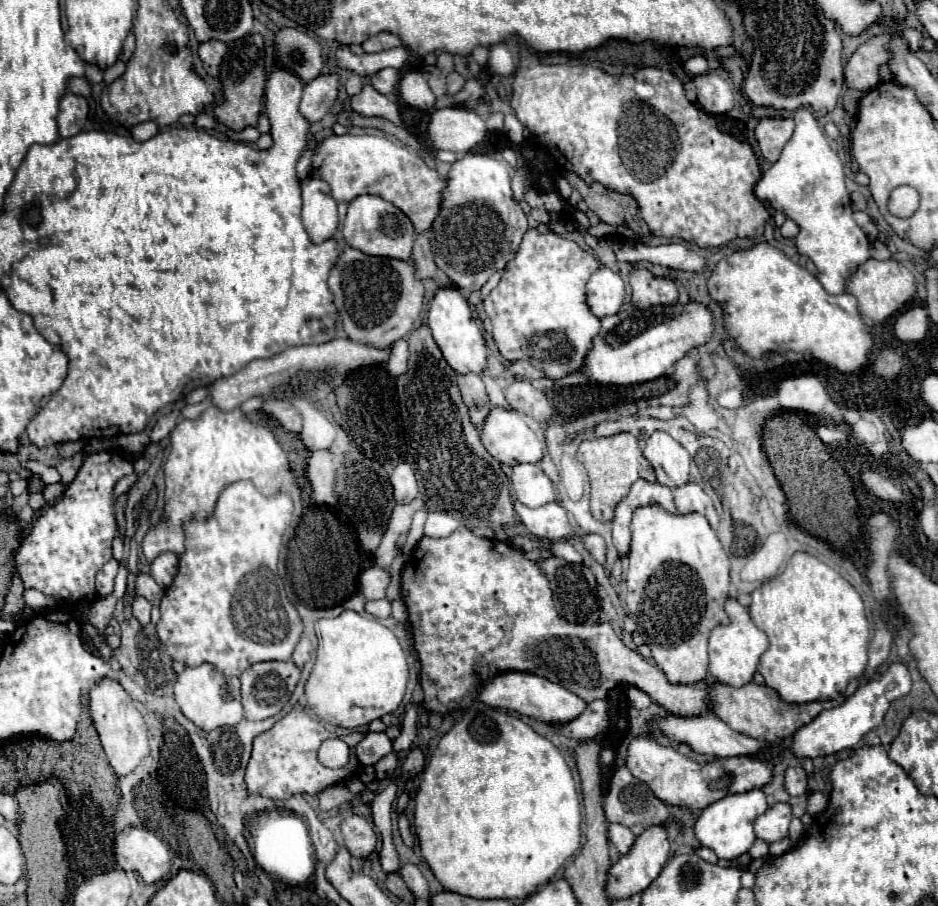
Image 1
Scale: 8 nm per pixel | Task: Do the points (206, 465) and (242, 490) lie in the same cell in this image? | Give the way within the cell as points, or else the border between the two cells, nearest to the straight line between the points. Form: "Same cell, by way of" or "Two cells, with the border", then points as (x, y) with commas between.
Two cells, with the border (188, 519), (191, 516), (196, 516), (198, 519), (206, 520), (212, 514), (222, 489), (236, 481), (250, 480), (264, 495), (273, 495), (278, 491)

